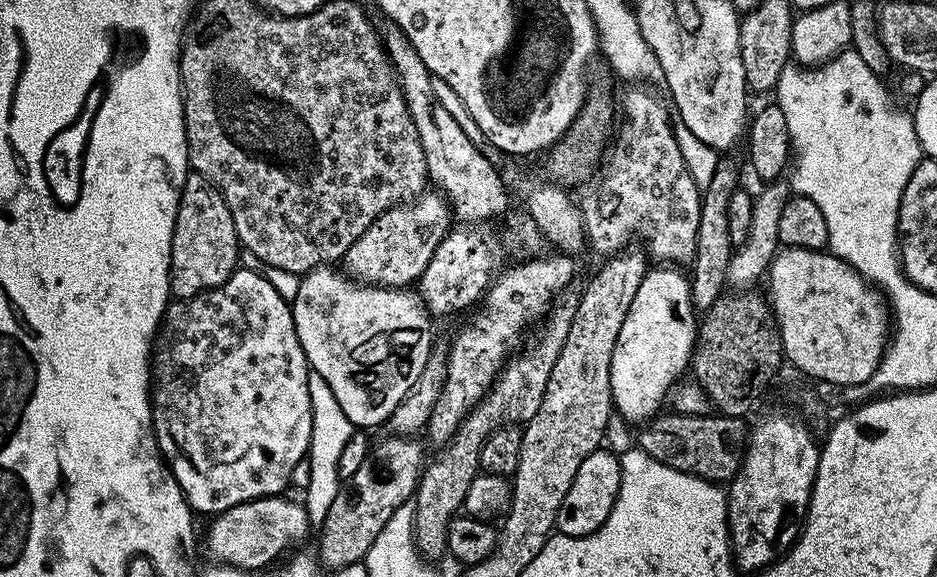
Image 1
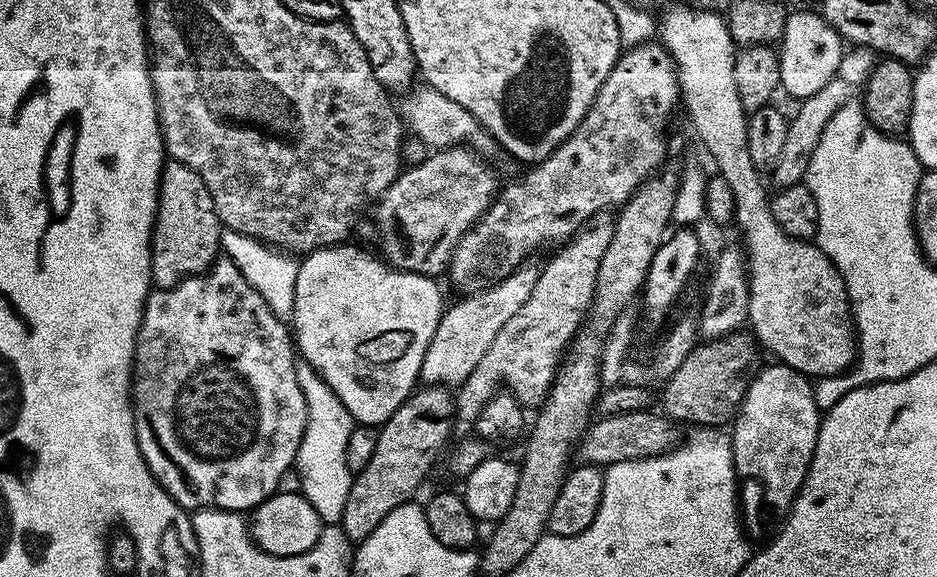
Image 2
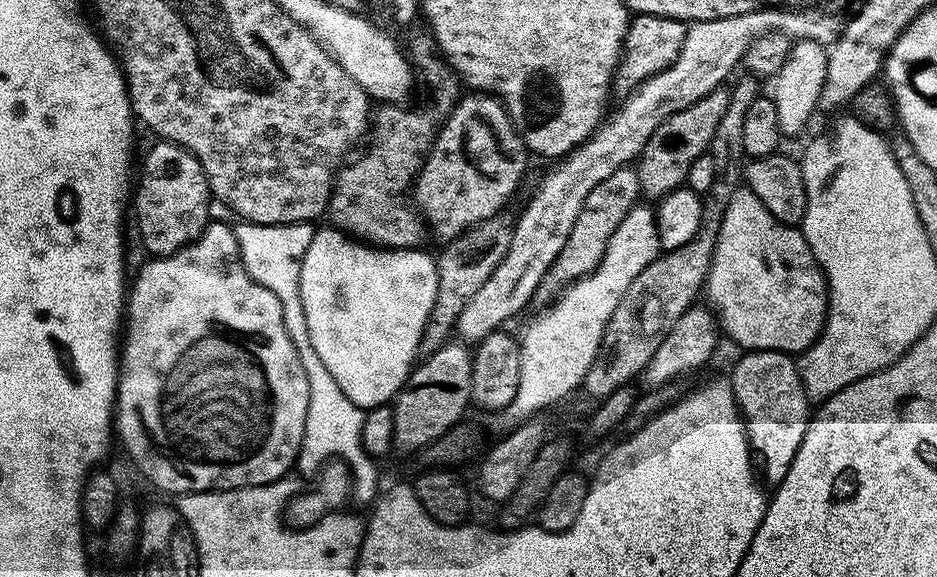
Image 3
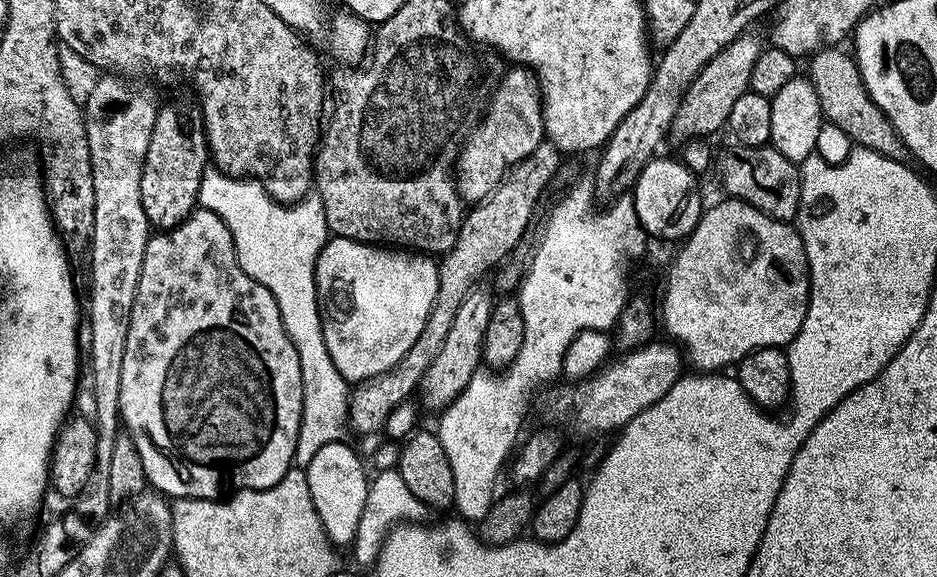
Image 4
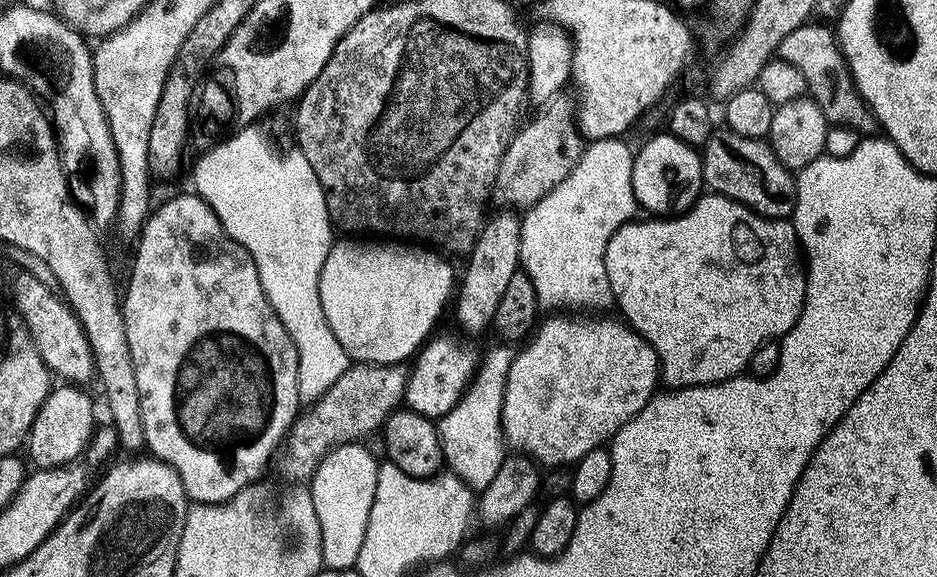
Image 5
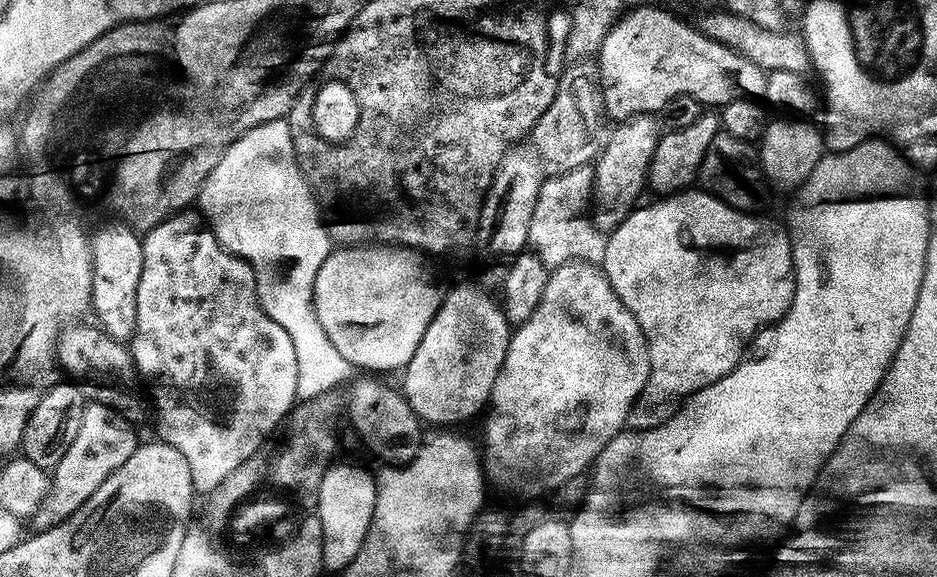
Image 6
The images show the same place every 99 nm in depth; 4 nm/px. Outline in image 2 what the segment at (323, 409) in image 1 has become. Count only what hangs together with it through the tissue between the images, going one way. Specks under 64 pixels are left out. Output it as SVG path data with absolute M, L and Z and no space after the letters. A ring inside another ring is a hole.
M305 362L297 365L296 381L307 400L307 426L304 427L294 461L294 470L298 472L300 482L298 490L318 511L321 523L334 526L343 519L354 479L347 459L349 434L352 433L354 421L341 400L311 365Z

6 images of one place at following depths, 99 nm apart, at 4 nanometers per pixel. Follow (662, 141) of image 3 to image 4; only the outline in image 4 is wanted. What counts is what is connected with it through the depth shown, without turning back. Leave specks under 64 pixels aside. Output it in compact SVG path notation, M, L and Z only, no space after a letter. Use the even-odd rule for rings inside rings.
M745 34L714 54L684 93L677 113L674 114L671 139L687 142L711 137L711 132L720 128L722 130L727 125L734 102L738 102L738 98L742 98L742 94L750 90L750 74L754 71L754 62L758 62L761 51L762 43L760 44L759 38Z

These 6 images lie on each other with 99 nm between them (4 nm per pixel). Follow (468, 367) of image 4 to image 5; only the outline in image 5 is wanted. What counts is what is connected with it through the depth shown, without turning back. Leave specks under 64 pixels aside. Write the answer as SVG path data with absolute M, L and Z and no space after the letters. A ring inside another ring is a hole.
M500 210L497 216L481 227L476 244L466 257L468 265L458 280L458 291L454 296L456 302L456 320L468 332L488 332L492 326L494 310L498 310L498 302L510 278L521 271L520 265L520 223L521 217L508 210Z

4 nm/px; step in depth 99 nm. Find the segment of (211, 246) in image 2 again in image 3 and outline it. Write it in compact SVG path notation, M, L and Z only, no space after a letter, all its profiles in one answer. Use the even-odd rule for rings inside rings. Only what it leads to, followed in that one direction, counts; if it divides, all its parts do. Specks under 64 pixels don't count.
M160 140L156 142L156 145L149 150L144 156L144 165L140 168L140 185L137 186L136 192L134 188L134 200L136 196L136 228L140 231L140 240L144 243L144 248L148 251L149 257L155 258L157 256L172 256L177 252L179 248L184 248L187 244L193 244L193 242L201 236L204 229L208 227L210 223L210 217L208 214L208 206L210 203L210 193L208 191L208 179L206 174L202 170L202 166L198 162L198 158L194 158L192 152L188 152L182 147L181 144L172 144L168 140Z

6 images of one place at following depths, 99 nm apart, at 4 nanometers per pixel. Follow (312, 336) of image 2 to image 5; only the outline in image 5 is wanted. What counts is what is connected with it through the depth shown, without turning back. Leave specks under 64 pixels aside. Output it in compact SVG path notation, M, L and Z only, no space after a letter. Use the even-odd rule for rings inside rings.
M335 241L323 263L319 300L324 317L349 359L371 365L403 363L413 357L431 335L430 330L453 295L456 273L443 255L428 248L398 244L372 246L370 242L354 242Z

